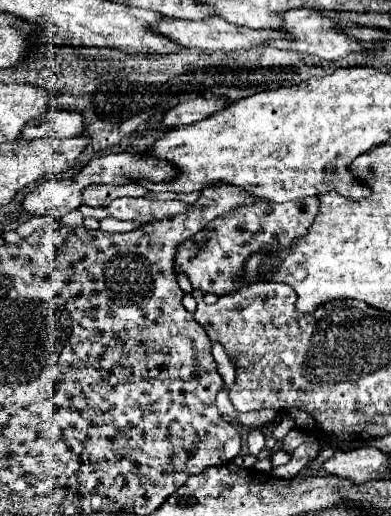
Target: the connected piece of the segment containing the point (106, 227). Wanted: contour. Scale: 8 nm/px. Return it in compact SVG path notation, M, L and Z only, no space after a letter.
M107 217L101 221L101 227L103 231L107 233L125 233L125 231L131 231L131 229L137 229L141 223L139 221L121 221L121 219L115 219L115 217Z

